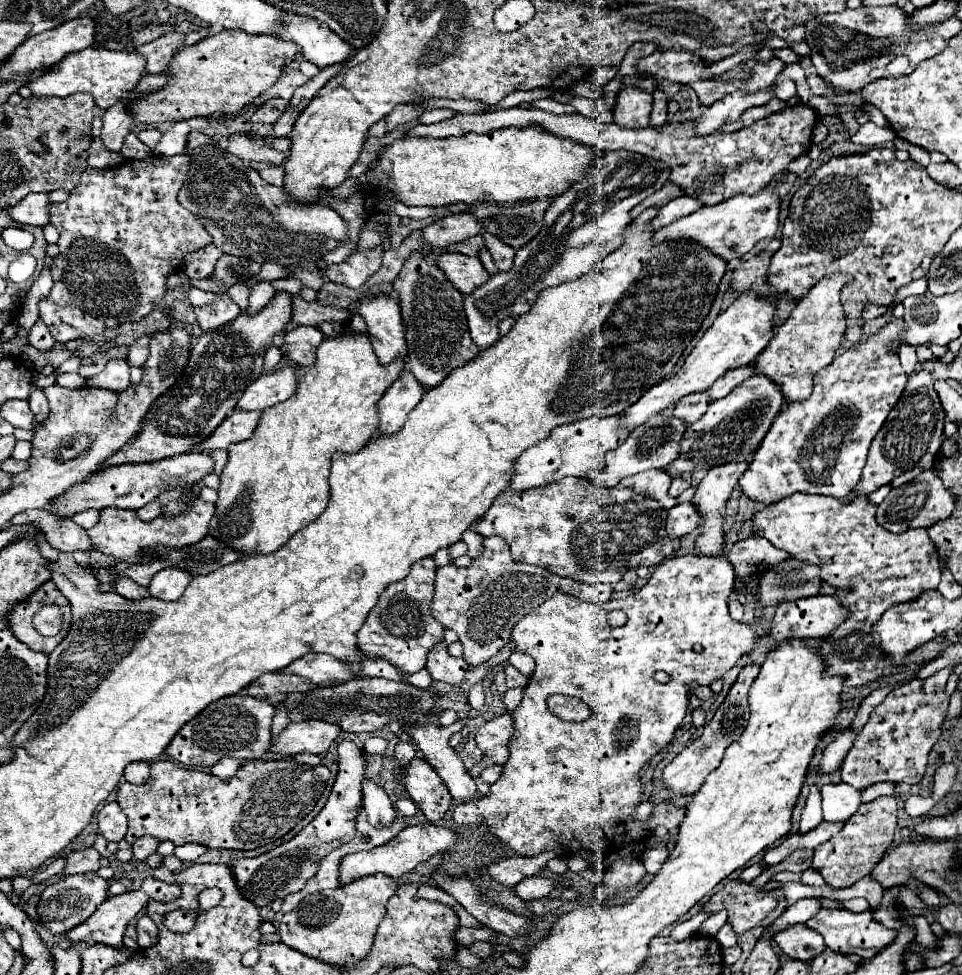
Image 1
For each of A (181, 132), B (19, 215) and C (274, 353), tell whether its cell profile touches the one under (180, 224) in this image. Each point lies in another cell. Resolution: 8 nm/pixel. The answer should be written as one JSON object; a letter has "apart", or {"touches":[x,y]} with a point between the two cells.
{"A":{"touches":[169,155]},"B":{"touches":[48,213]},"C":"apart"}

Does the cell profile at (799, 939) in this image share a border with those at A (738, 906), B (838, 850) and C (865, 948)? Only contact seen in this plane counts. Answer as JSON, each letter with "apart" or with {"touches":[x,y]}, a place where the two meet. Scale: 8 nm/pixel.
{"A":"apart","B":"apart","C":{"touches":[818,933]}}

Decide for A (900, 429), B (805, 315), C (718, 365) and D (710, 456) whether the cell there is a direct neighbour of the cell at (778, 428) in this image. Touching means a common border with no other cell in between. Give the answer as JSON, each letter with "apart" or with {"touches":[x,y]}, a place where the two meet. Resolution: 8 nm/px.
{"A":{"touches":[878,431]},"B":{"touches":[812,384]},"C":"apart","D":{"touches":[768,430]}}

